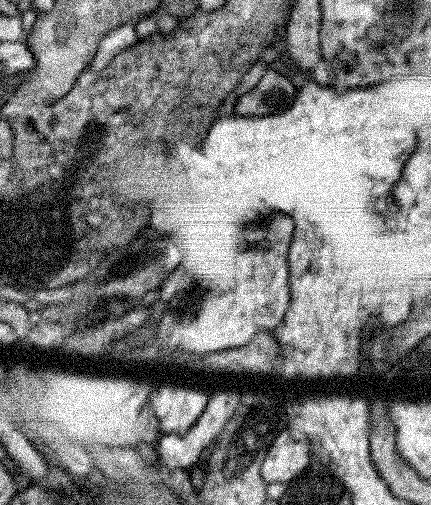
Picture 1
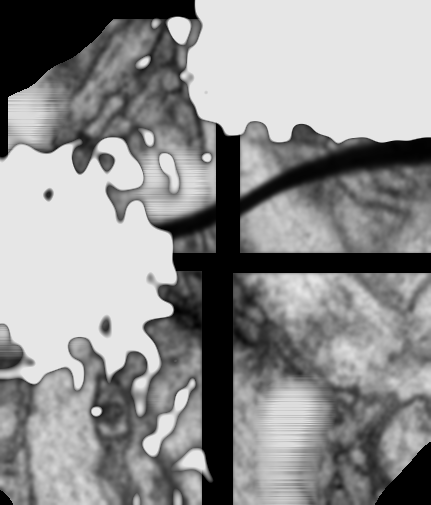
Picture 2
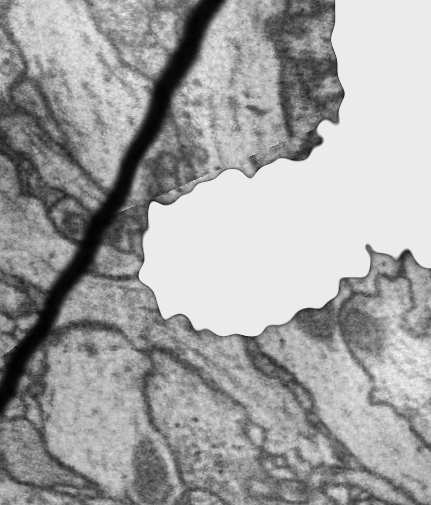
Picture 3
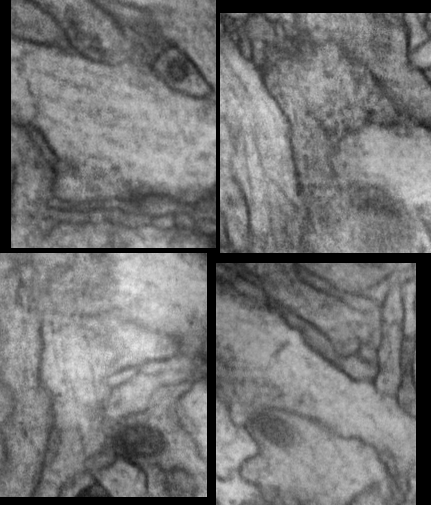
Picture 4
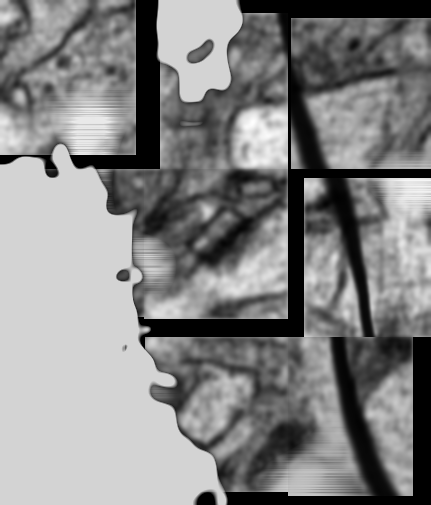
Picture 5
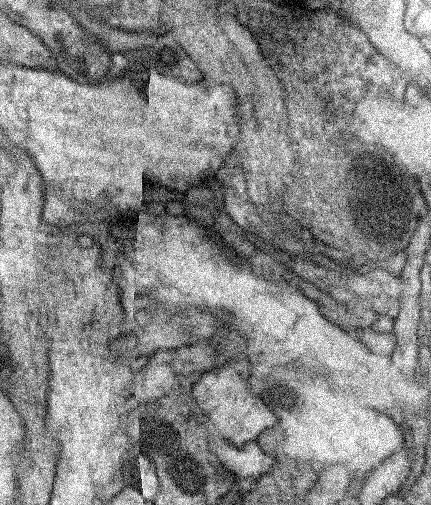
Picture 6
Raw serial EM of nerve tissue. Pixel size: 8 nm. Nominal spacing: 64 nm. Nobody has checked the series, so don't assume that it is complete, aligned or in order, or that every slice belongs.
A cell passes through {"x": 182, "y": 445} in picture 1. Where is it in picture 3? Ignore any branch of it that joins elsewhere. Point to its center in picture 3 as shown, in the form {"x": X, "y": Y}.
{"x": 427, "y": 296}

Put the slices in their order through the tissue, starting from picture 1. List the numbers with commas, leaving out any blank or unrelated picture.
1, 5, 6, 4, 2, 3

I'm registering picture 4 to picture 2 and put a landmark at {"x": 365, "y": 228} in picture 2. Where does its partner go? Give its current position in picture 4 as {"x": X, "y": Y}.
{"x": 119, "y": 346}

